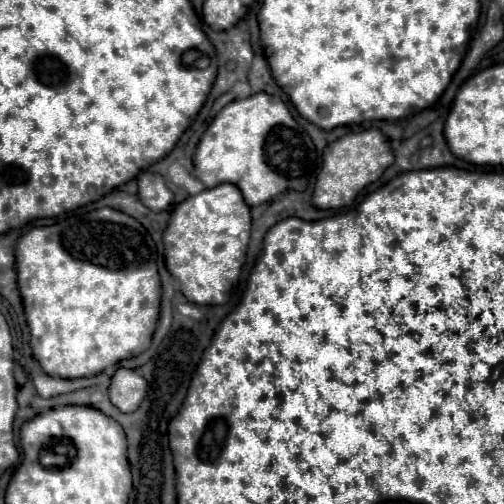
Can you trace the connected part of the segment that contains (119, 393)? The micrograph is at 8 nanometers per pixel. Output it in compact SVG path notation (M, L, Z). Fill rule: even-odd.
M118 369L110 383L110 401L122 413L132 413L138 409L146 395L146 381L138 371Z

